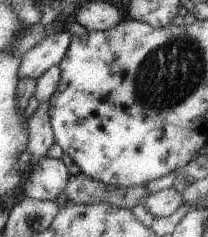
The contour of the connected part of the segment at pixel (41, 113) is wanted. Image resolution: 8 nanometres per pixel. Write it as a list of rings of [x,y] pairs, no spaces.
[[[49,100],[39,102],[36,111],[30,118],[27,118],[27,129],[29,132],[27,150],[32,154],[32,159],[28,164],[24,165],[25,175],[30,170],[30,166],[46,156],[50,146],[55,142],[50,124],[49,108]]]

